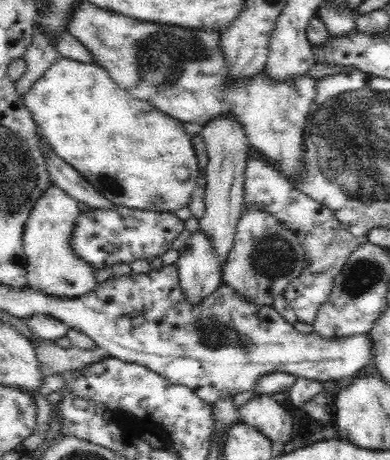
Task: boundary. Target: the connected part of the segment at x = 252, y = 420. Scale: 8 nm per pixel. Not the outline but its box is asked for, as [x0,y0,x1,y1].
[237,394,293,443]

